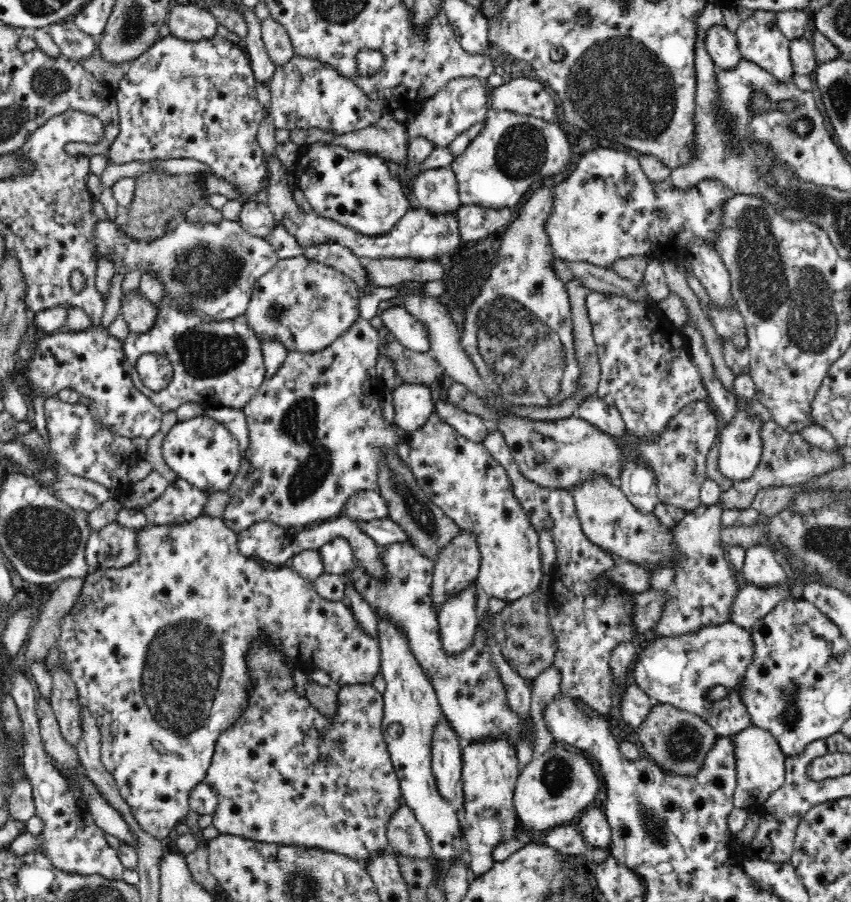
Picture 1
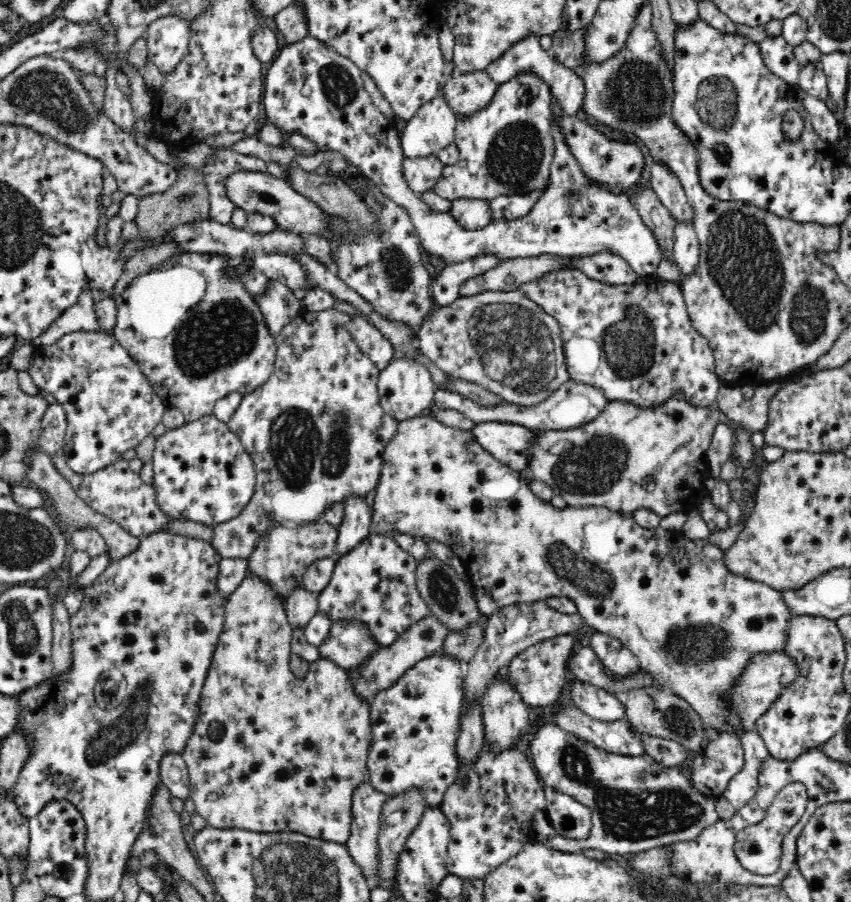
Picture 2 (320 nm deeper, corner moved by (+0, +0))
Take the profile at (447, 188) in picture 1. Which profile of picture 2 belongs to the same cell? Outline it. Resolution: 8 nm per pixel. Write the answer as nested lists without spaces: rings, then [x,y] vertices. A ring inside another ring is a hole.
[[[436,156],[426,158],[405,157],[404,177],[410,189],[414,192],[424,193],[432,191],[438,180],[442,178],[444,163]]]

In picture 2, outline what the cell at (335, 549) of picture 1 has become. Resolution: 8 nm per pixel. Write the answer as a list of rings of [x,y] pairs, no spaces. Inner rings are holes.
[[[348,498],[344,503],[344,520],[337,528],[334,557],[338,558],[354,550],[371,532],[370,499]]]

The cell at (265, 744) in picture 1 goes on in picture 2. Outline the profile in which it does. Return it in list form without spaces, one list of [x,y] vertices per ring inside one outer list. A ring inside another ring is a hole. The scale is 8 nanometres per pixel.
[[[247,576],[227,597],[224,608],[224,624],[222,634],[218,640],[216,652],[212,666],[206,676],[204,688],[202,689],[202,700],[200,700],[200,720],[194,726],[194,732],[188,740],[186,750],[182,752],[186,766],[189,771],[191,781],[191,799],[196,806],[196,812],[204,818],[207,826],[212,828],[239,828],[250,832],[270,833],[270,832],[296,832],[310,839],[324,840],[328,843],[337,843],[346,845],[349,837],[352,835],[352,816],[355,792],[363,785],[371,785],[373,776],[371,776],[368,766],[368,752],[374,742],[374,729],[372,729],[372,719],[370,719],[370,710],[372,710],[371,701],[364,699],[357,688],[350,682],[350,676],[347,669],[328,660],[328,658],[319,658],[308,666],[308,674],[304,678],[297,678],[290,669],[290,660],[292,660],[292,627],[288,622],[285,613],[285,604],[280,595],[266,579],[260,576]]]

